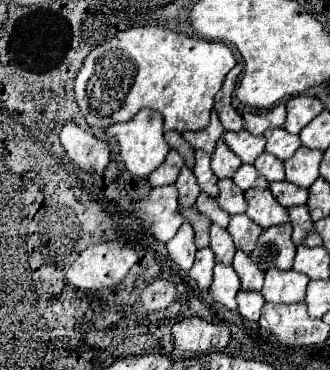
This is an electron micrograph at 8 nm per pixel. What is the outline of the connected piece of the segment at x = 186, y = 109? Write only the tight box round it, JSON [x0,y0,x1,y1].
[75,26,237,132]

